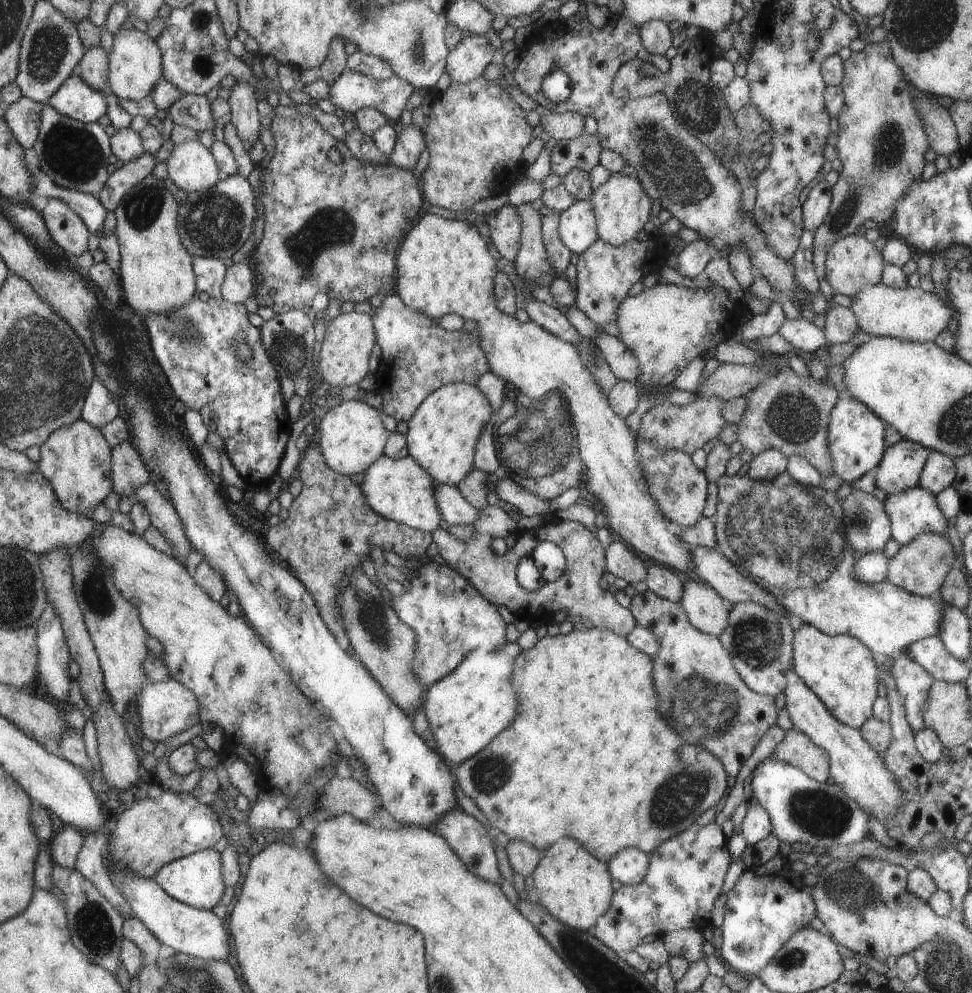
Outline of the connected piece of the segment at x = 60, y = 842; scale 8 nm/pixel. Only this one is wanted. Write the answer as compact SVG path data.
M65 825L63 831L55 835L46 846L51 850L54 862L68 871L75 870L79 853L86 843L85 835L73 825Z

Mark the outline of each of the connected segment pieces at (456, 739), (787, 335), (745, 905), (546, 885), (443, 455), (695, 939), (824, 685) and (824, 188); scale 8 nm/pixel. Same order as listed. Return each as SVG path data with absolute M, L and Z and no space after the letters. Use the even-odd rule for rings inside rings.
M506 642L494 649L474 648L464 656L458 666L449 674L442 676L437 683L426 690L422 709L428 722L439 752L453 764L462 763L466 758L479 752L491 738L495 738L505 726L515 720L515 692L509 686L509 676L514 668L514 658L520 653L517 642Z
M797 317L783 320L776 332L796 350L813 353L819 348L828 349L830 343L825 340L824 330Z
M779 850L767 862L746 868L738 876L734 886L725 894L723 920L720 926L721 946L716 953L719 960L729 964L734 971L744 977L757 976L794 932L810 928L809 922L816 917L814 898L810 892L810 886L803 883L800 877L798 865L789 864L785 855Z
M563 838L557 840L551 848L541 852L543 856L539 859L537 866L532 870L533 897L537 904L543 907L550 915L561 921L569 928L587 931L594 926L599 916L601 916L610 906L611 900L611 879L607 874L607 866L599 860L595 860L577 840L573 838Z
M447 383L431 392L407 421L406 449L435 483L456 486L471 472L473 446L492 416L489 401L472 384Z
M674 929L664 932L661 936L663 946L668 956L682 956L690 963L696 961L702 954L704 939L699 929Z
M802 623L794 631L794 666L791 668L807 688L818 696L835 720L858 729L872 717L875 700L875 662L869 649L849 635L828 635L811 624Z
M825 181L819 182L808 190L807 202L803 203L803 224L807 227L807 231L813 233L825 220L830 200L830 187Z

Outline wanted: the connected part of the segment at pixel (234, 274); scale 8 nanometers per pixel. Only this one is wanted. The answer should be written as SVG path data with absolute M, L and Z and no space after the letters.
M237 259L226 268L222 296L229 303L243 303L253 292L253 274L245 262Z

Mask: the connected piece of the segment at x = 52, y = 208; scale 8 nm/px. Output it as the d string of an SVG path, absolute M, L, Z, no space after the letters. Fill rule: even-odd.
M51 198L42 212L51 228L51 236L55 236L55 242L69 256L77 258L87 250L93 232L70 204L61 198Z

